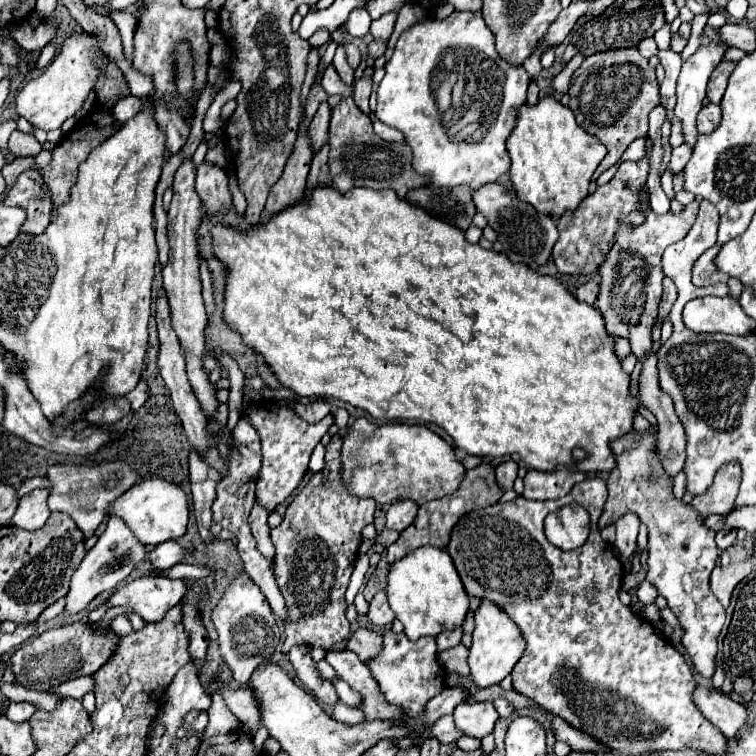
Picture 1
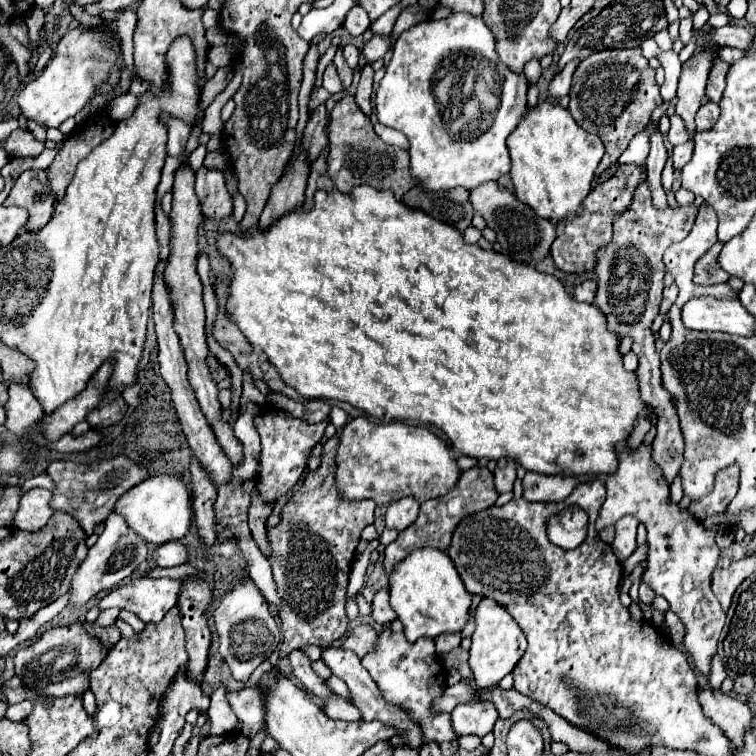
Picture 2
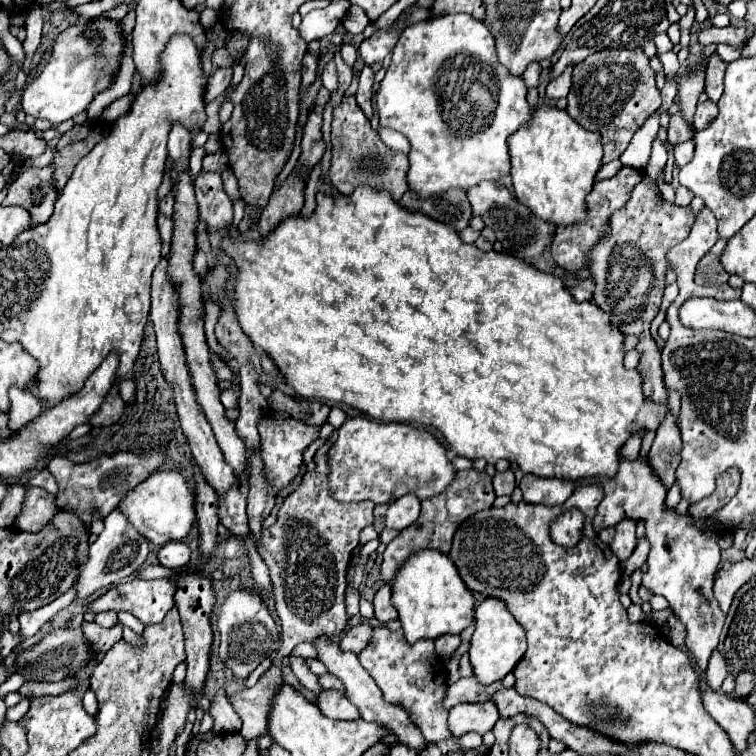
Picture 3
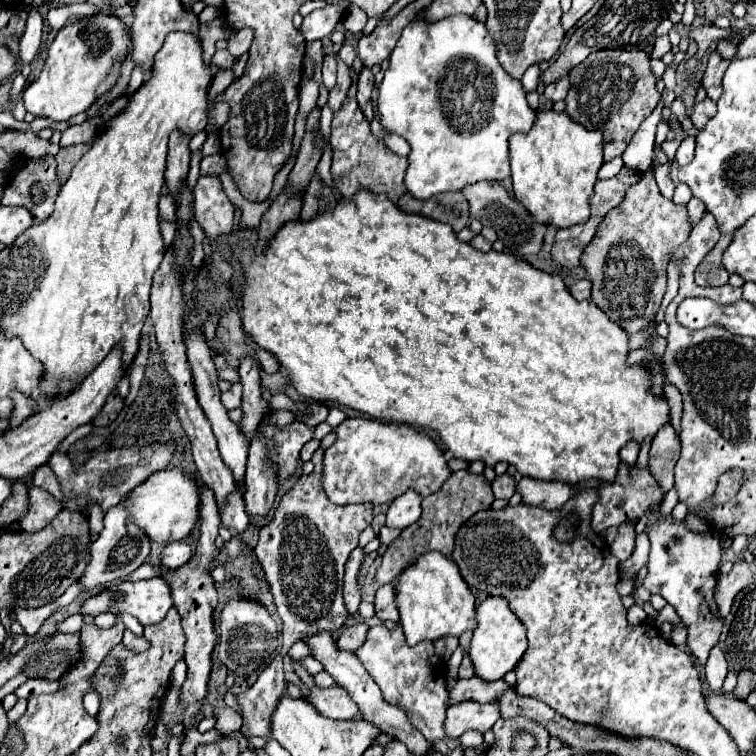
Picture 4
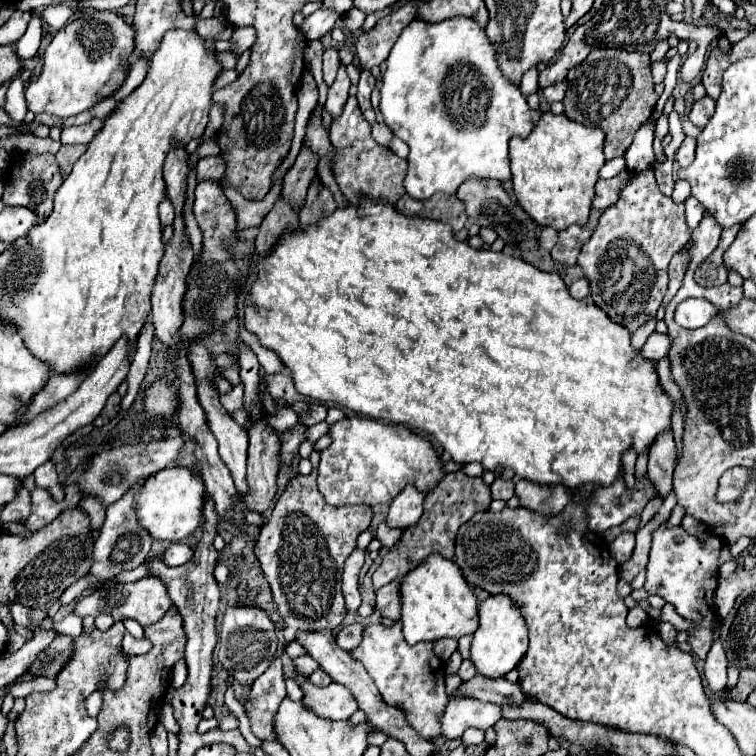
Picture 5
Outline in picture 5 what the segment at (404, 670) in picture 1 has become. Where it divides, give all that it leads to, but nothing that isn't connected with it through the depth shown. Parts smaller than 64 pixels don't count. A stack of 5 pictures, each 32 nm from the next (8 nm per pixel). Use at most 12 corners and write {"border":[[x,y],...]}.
{"border":[[374,624],[350,652],[426,740],[448,704],[432,642]]}

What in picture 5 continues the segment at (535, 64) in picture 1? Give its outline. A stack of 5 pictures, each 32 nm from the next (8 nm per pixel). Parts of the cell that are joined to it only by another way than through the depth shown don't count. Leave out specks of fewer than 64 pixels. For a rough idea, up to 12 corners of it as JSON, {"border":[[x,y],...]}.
{"border":[[532,66],[520,82],[524,94],[538,92],[538,68]]}

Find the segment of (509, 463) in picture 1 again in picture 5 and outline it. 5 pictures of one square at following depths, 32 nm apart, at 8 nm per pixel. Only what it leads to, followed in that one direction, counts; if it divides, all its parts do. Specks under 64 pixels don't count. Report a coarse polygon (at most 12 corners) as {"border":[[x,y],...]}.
{"border":[[506,478],[492,482],[494,500],[510,500],[514,482]]}

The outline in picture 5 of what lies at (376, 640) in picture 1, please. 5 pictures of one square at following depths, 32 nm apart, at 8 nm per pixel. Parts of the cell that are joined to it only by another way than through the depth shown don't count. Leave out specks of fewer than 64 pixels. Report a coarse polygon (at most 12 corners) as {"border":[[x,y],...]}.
{"border":[[362,624],[344,626],[336,644],[354,650],[362,642]]}

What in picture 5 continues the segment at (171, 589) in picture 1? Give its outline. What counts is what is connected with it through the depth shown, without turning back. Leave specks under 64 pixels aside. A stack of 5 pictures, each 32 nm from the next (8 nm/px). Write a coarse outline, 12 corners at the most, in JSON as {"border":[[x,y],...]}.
{"border":[[160,578],[112,582],[74,614],[150,626],[172,606]]}

